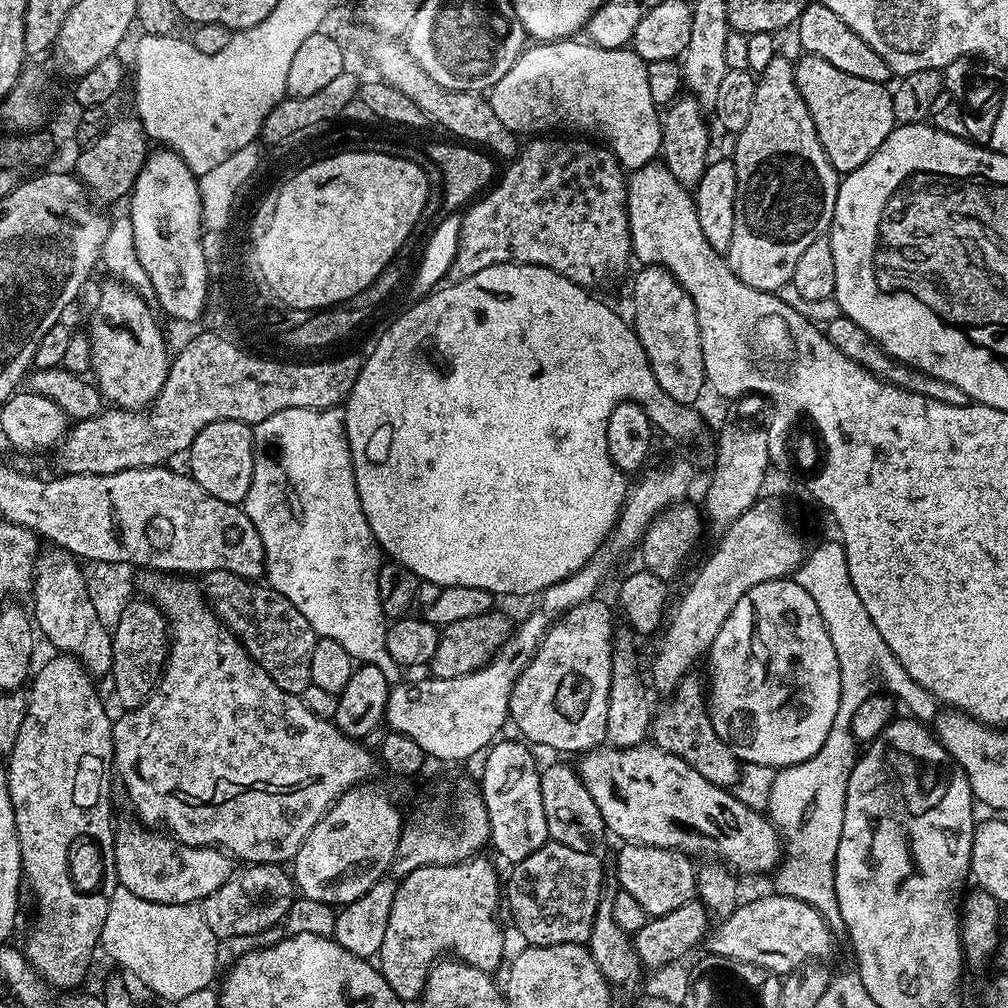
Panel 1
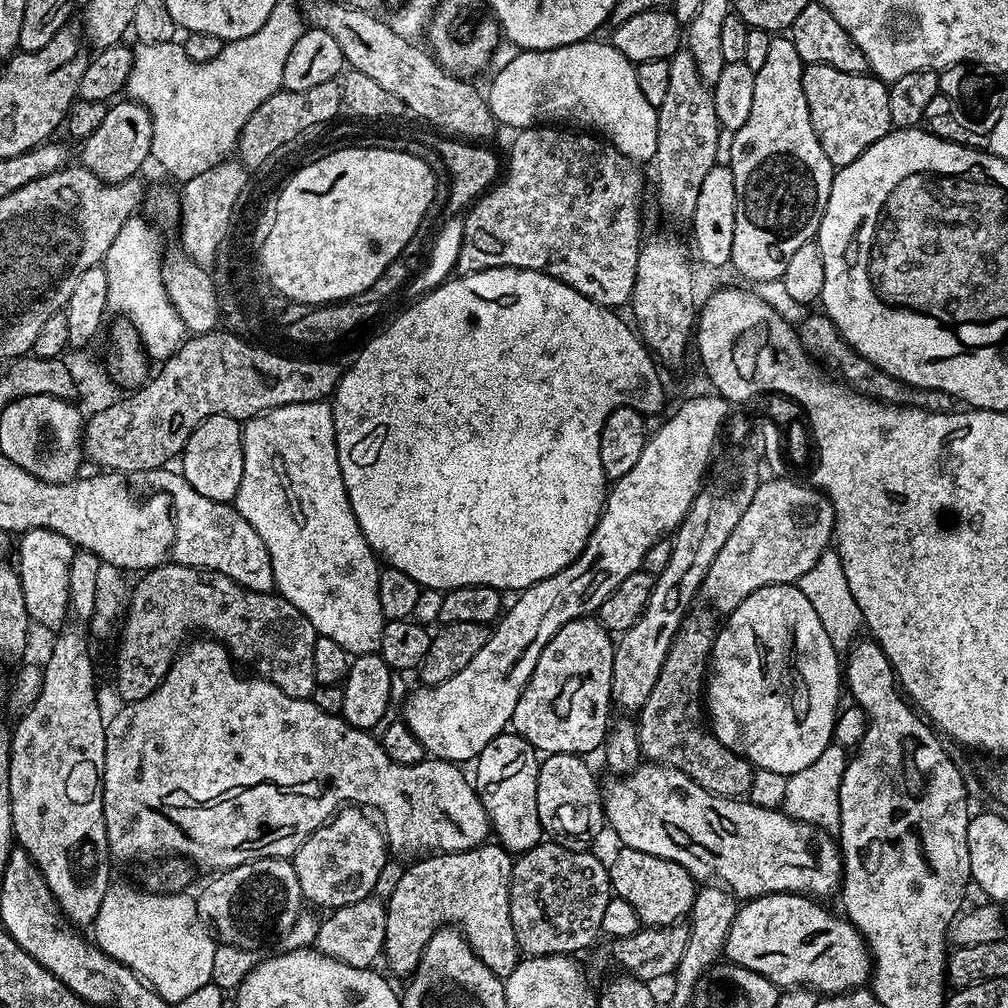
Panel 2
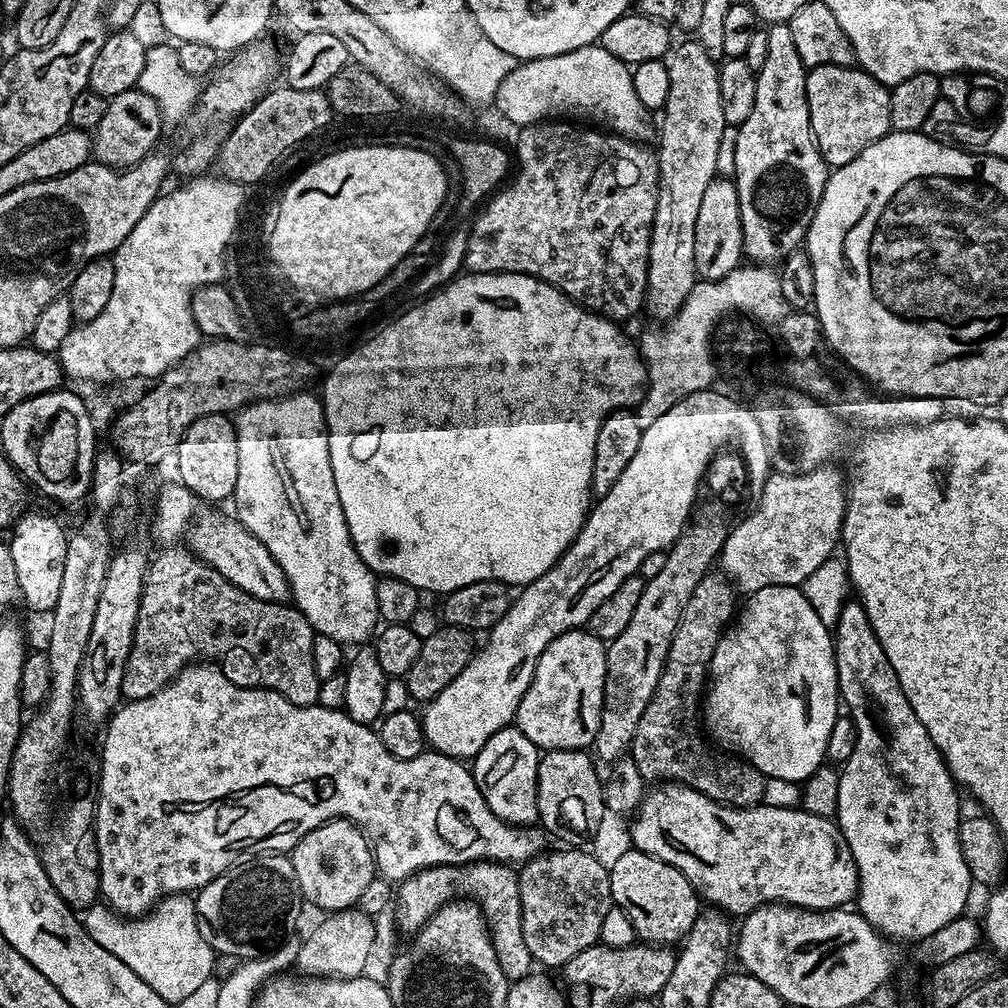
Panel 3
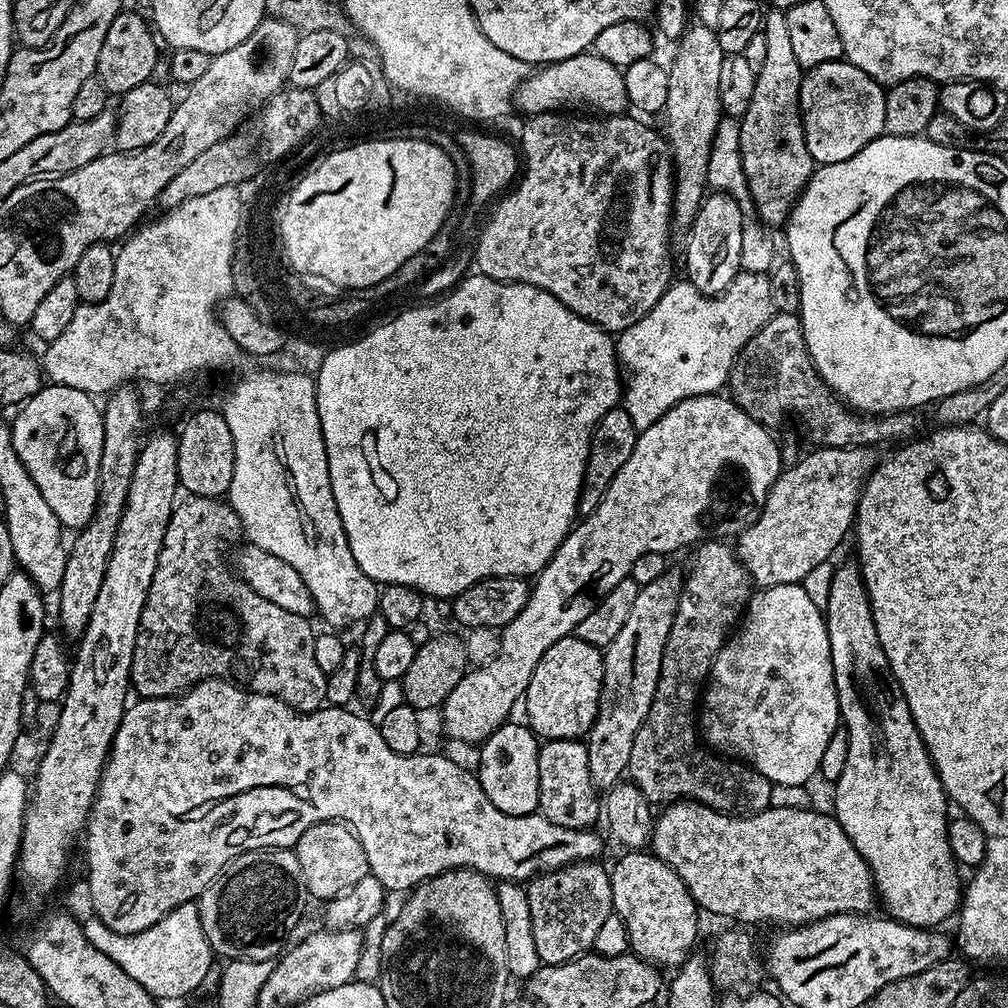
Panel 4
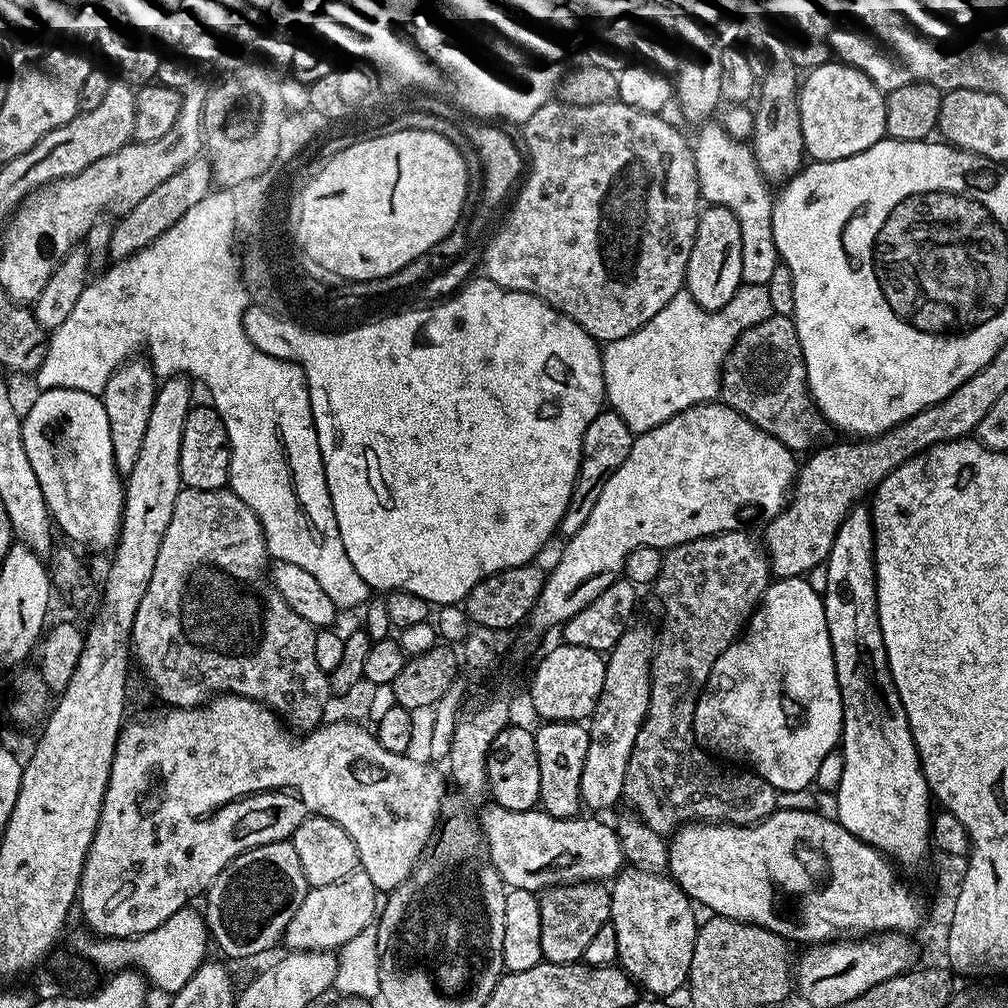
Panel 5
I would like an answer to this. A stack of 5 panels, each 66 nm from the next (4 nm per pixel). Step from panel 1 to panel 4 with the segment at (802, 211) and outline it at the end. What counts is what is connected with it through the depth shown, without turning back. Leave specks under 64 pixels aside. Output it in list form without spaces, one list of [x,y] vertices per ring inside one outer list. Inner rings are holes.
[[[769,11],[763,17],[762,31],[766,38],[766,62],[756,74],[754,98],[746,114],[739,117],[741,160],[755,215],[765,225],[784,226],[804,188],[812,181],[814,161],[810,150],[806,150],[804,121],[800,119],[802,69],[798,58],[794,58],[784,12]]]

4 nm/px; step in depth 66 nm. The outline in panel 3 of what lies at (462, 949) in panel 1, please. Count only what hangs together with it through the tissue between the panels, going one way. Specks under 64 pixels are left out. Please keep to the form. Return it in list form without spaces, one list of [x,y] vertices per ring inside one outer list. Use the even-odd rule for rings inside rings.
[[[475,860],[473,864],[443,864],[433,868],[423,868],[408,879],[399,881],[398,899],[394,904],[396,920],[400,923],[402,931],[415,934],[448,901],[460,897],[477,901],[484,910],[484,919],[487,920],[488,930],[492,934],[492,945],[500,959],[502,974],[510,982],[515,982],[529,975],[534,968],[530,949],[526,946],[526,937],[522,934],[522,894],[518,894],[519,881],[517,869],[510,864],[501,864],[498,860]]]

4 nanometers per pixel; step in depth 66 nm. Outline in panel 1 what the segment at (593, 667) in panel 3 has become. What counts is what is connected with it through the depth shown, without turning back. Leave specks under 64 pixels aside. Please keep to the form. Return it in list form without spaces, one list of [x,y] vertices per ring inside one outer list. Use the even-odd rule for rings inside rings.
[[[593,598],[574,606],[549,628],[534,658],[514,682],[514,690],[510,694],[508,711],[511,723],[513,725],[516,723],[517,730],[521,732],[519,735],[529,745],[541,744],[542,747],[553,748],[556,752],[583,754],[605,743],[606,706],[610,698],[610,678],[612,677],[613,639],[612,612],[600,601],[600,598]]]

